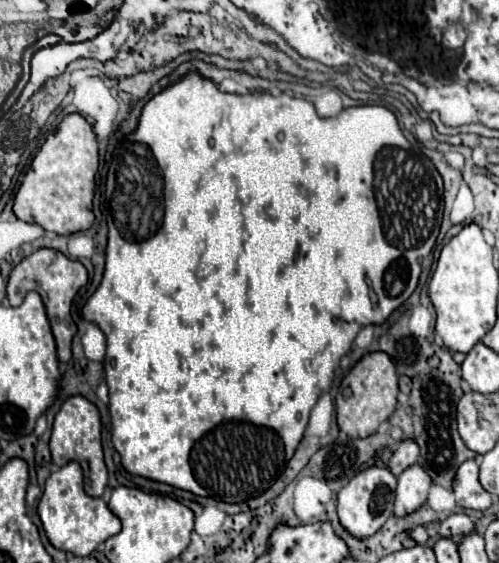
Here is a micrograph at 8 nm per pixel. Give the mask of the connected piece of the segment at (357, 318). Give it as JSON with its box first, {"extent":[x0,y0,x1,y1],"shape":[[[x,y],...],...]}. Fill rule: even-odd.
{"extent":[82,69,444,503],"shape":[[[194,69],[194,71],[188,71],[188,73],[186,73],[186,75],[184,75],[184,77],[182,77],[182,79],[178,79],[178,81],[174,81],[174,83],[172,83],[172,85],[168,85],[168,87],[164,87],[164,89],[162,89],[162,91],[160,91],[160,93],[156,93],[156,95],[154,95],[154,97],[152,97],[152,99],[150,99],[150,101],[148,101],[148,103],[146,103],[146,105],[144,105],[144,109],[142,109],[142,113],[140,113],[140,119],[138,119],[138,127],[136,127],[136,131],[132,131],[132,133],[128,133],[128,135],[124,135],[124,137],[122,137],[122,139],[120,139],[120,143],[118,143],[118,145],[116,145],[116,149],[114,149],[114,153],[112,153],[112,163],[110,163],[110,167],[108,167],[108,175],[106,175],[106,201],[108,201],[108,207],[110,207],[110,213],[108,213],[108,247],[106,247],[106,269],[104,269],[104,277],[102,277],[102,281],[100,281],[100,285],[98,285],[98,289],[96,289],[96,291],[94,291],[94,295],[92,295],[92,297],[90,297],[90,299],[88,299],[88,301],[86,301],[86,305],[84,305],[84,307],[82,307],[82,317],[84,317],[84,319],[86,319],[86,321],[92,321],[92,323],[96,323],[96,325],[98,325],[98,327],[100,327],[100,329],[102,329],[102,333],[104,333],[104,335],[106,335],[106,357],[104,357],[104,373],[106,373],[106,383],[108,383],[108,388],[109,388],[109,411],[110,411],[110,417],[112,417],[112,443],[114,443],[114,447],[116,447],[116,451],[118,451],[118,453],[120,453],[120,457],[122,457],[122,465],[124,465],[124,469],[126,469],[126,471],[128,471],[128,473],[132,473],[132,475],[140,475],[140,477],[148,477],[148,479],[152,479],[152,481],[160,481],[160,483],[168,483],[168,485],[172,485],[172,487],[178,487],[178,489],[186,489],[186,491],[190,491],[190,493],[194,493],[194,495],[202,495],[202,497],[214,497],[214,499],[218,499],[218,501],[226,501],[226,503],[242,503],[242,501],[248,501],[248,499],[252,499],[252,497],[258,497],[258,495],[262,495],[262,493],[264,493],[264,491],[266,491],[266,489],[268,489],[268,487],[270,487],[270,485],[272,485],[272,483],[274,483],[274,481],[276,481],[276,479],[278,479],[278,477],[280,477],[280,475],[282,475],[282,473],[284,473],[284,469],[286,469],[286,463],[288,463],[288,461],[290,461],[290,459],[292,459],[292,455],[294,455],[294,451],[296,451],[296,447],[298,447],[298,443],[300,443],[300,439],[302,439],[302,435],[304,435],[304,429],[306,429],[306,425],[308,425],[308,417],[310,417],[310,411],[312,411],[312,407],[314,407],[314,405],[316,405],[316,401],[318,401],[318,397],[320,397],[320,393],[322,393],[322,391],[328,391],[328,389],[330,389],[330,385],[332,385],[332,377],[334,377],[334,369],[336,369],[336,363],[340,363],[340,357],[342,357],[342,355],[344,355],[344,353],[346,353],[346,351],[348,351],[348,349],[350,349],[350,347],[352,347],[352,341],[354,341],[354,337],[356,337],[356,333],[358,333],[358,331],[360,331],[360,329],[362,329],[362,327],[364,327],[364,325],[370,325],[370,323],[374,323],[374,325],[376,325],[376,323],[384,323],[384,321],[386,321],[386,319],[388,319],[388,315],[390,315],[390,313],[392,313],[392,311],[394,311],[394,309],[396,309],[396,307],[400,307],[400,305],[402,305],[402,303],[404,303],[404,301],[406,301],[406,299],[408,299],[408,297],[410,297],[410,295],[412,295],[412,293],[414,293],[414,289],[416,289],[416,285],[418,285],[418,277],[420,277],[420,261],[422,261],[422,259],[424,259],[424,257],[426,257],[426,255],[428,255],[428,253],[430,253],[430,251],[432,251],[432,247],[434,247],[434,243],[436,243],[436,237],[438,237],[438,231],[440,231],[440,223],[442,223],[442,215],[444,215],[444,197],[442,197],[442,195],[444,195],[444,185],[442,185],[442,177],[440,177],[440,173],[438,173],[438,169],[436,169],[436,167],[434,167],[434,163],[432,163],[432,161],[430,161],[430,159],[428,159],[428,157],[418,157],[418,155],[416,155],[416,153],[414,153],[414,149],[412,149],[412,145],[410,145],[410,141],[408,141],[408,139],[406,139],[406,137],[404,137],[404,133],[402,133],[402,131],[400,131],[400,125],[398,125],[398,119],[396,119],[396,115],[394,115],[394,113],[392,113],[392,111],[390,111],[390,109],[386,109],[386,107],[380,107],[380,105],[358,105],[358,107],[348,107],[348,109],[344,109],[344,111],[342,111],[342,113],[340,113],[340,115],[336,115],[336,117],[332,117],[332,119],[324,119],[324,117],[320,117],[320,115],[318,115],[318,113],[316,113],[316,109],[314,109],[314,103],[310,103],[310,101],[308,101],[308,99],[304,99],[304,97],[292,97],[292,95],[288,95],[288,93],[280,93],[280,95],[272,95],[272,93],[266,93],[266,91],[254,91],[254,93],[246,93],[246,95],[236,95],[236,93],[224,93],[224,91],[220,91],[220,87],[218,87],[218,85],[216,85],[216,83],[214,83],[214,81],[212,81],[212,79],[208,79],[208,77],[202,77],[202,75],[200,75],[200,73],[198,73],[198,71],[196,71],[196,69]],[[230,183],[234,183],[234,191],[238,191],[238,199],[222,199],[222,195],[226,195],[226,187],[230,187]],[[138,205],[142,205],[142,209],[140,209],[140,213],[138,213],[138,215],[140,215],[140,219],[138,219],[138,223],[136,223],[136,221],[134,221],[134,219],[132,219],[132,211],[134,211],[134,209],[132,209],[132,207],[138,207]]]}

